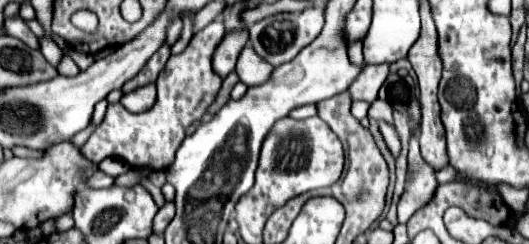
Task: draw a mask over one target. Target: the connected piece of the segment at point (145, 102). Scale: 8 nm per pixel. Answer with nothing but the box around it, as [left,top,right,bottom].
[122,83,156,113]

